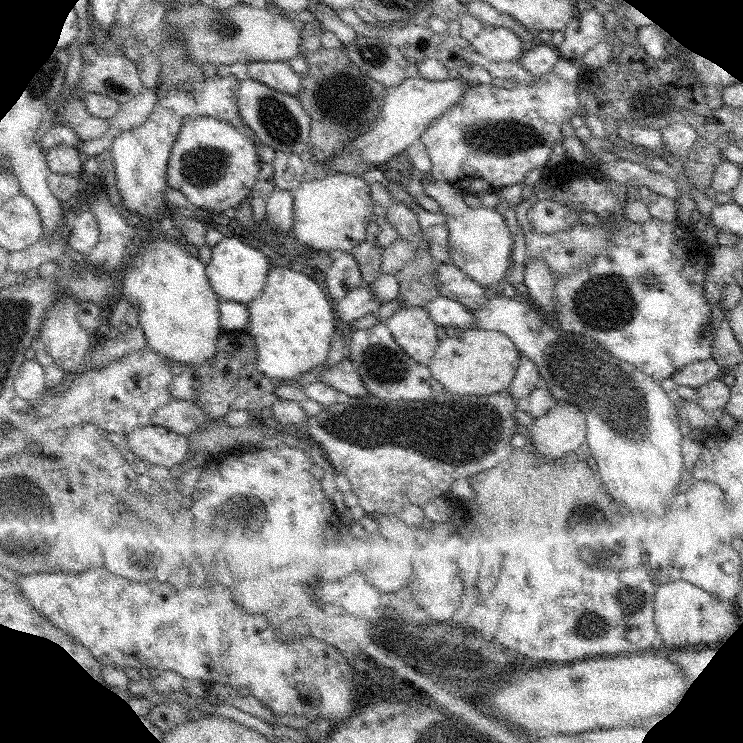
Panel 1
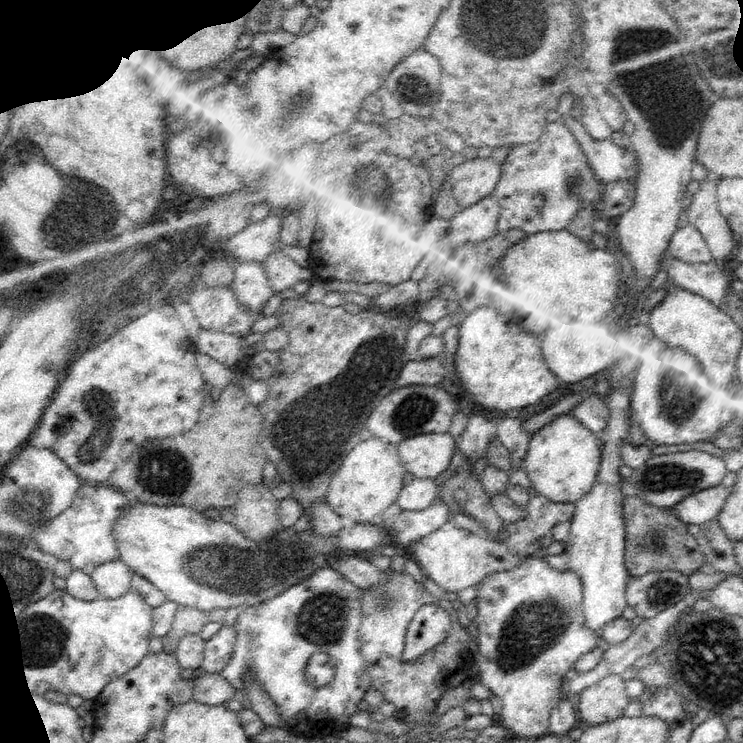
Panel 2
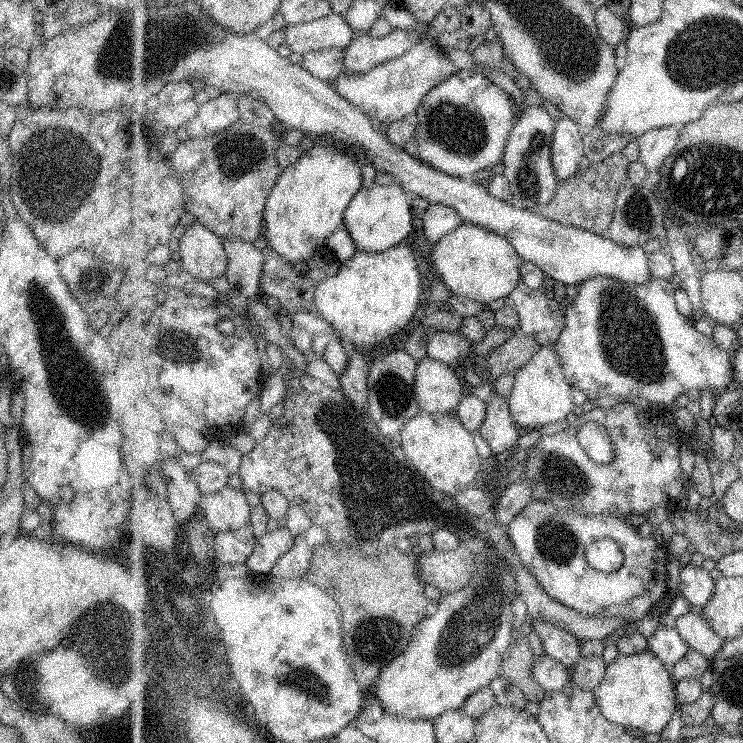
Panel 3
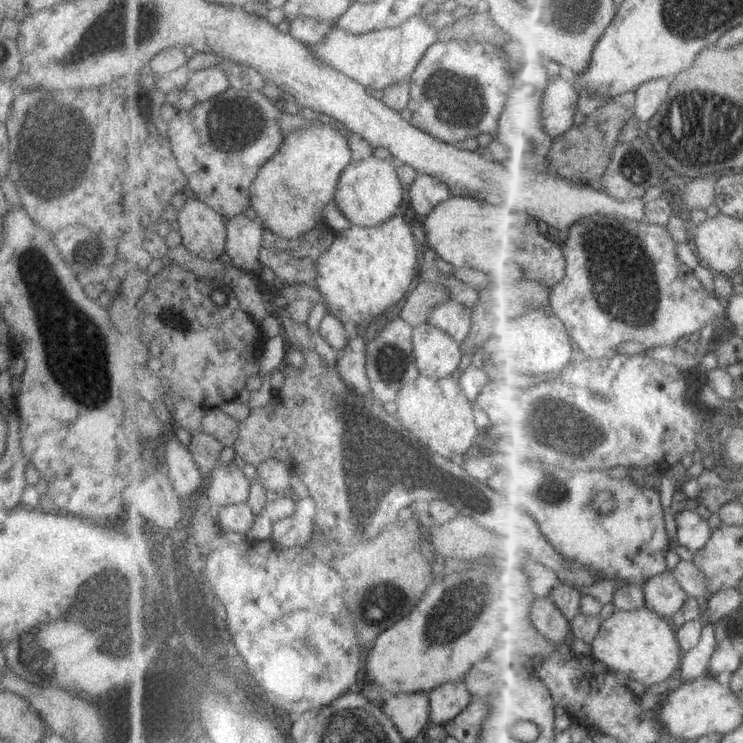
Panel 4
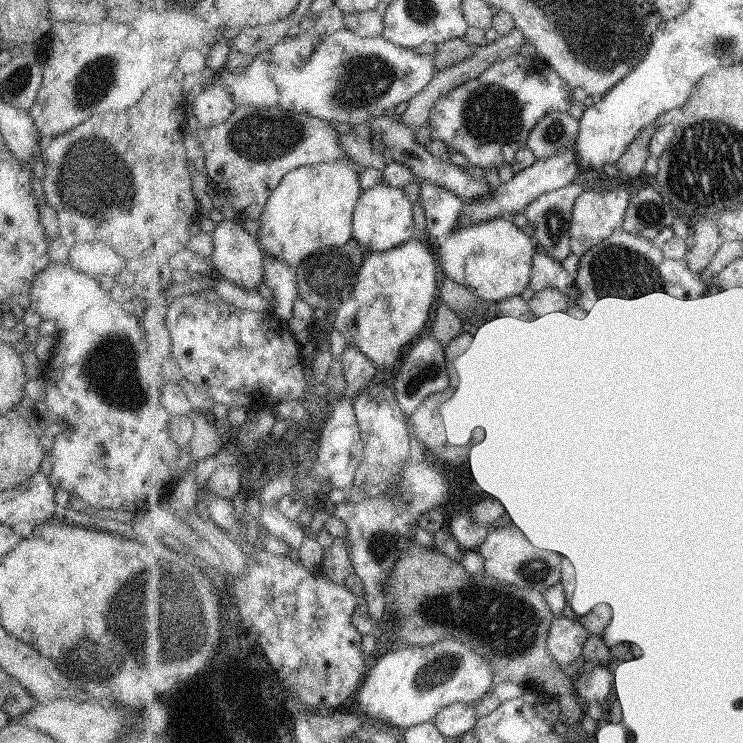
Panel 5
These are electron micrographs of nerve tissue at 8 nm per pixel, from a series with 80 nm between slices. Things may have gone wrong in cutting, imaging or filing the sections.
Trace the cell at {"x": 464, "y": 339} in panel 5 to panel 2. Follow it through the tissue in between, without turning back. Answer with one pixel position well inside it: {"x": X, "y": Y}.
{"x": 427, "y": 457}

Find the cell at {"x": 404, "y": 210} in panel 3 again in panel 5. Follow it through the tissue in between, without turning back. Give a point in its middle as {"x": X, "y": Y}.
{"x": 384, "y": 220}

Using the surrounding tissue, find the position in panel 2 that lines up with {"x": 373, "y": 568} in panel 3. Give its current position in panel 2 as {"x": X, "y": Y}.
{"x": 236, "y": 453}

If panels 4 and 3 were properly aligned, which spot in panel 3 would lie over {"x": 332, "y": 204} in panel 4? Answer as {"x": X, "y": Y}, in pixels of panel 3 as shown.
{"x": 337, "y": 236}

